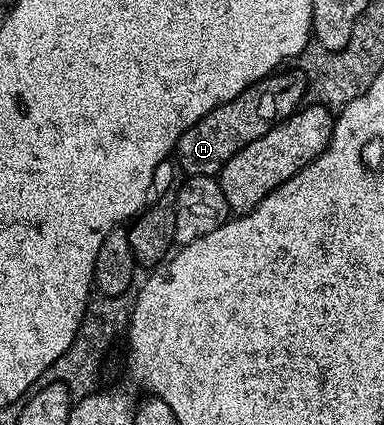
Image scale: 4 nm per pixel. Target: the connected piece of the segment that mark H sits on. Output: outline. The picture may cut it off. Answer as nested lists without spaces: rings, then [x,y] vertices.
[[[274,72],[269,77],[251,84],[243,92],[239,92],[239,96],[235,96],[235,100],[220,102],[214,110],[207,112],[207,116],[203,116],[203,120],[191,124],[191,128],[187,128],[187,132],[183,132],[183,136],[179,136],[175,159],[177,158],[178,164],[186,170],[184,172],[186,175],[220,175],[221,169],[225,167],[227,160],[231,160],[231,156],[235,156],[235,152],[247,148],[247,144],[251,144],[255,140],[259,140],[259,136],[267,136],[267,132],[271,132],[272,121],[276,118],[289,118],[292,114],[297,113],[305,101],[306,77],[301,72],[296,72],[297,74],[281,73],[285,72]]]

